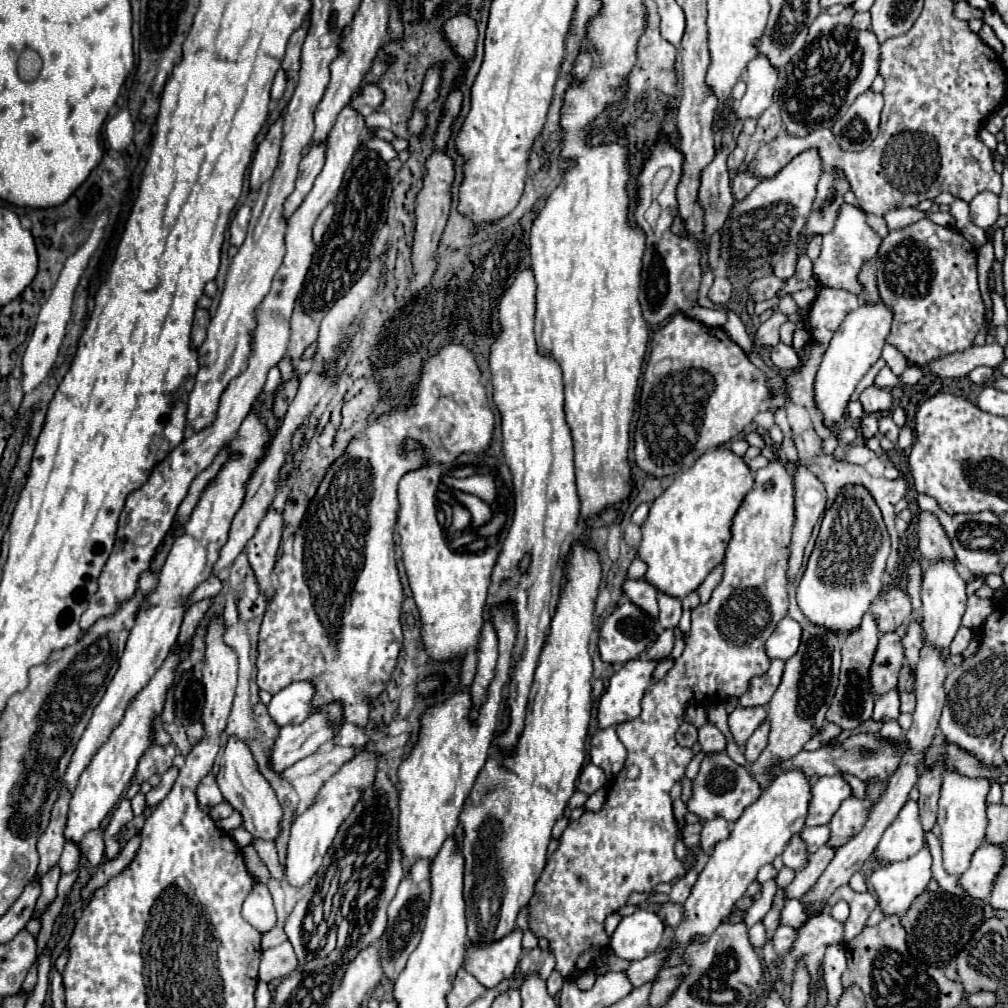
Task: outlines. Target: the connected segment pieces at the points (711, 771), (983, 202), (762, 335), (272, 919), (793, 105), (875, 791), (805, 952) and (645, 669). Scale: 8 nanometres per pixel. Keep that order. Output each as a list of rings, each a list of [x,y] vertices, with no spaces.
[[[726,751],[714,753],[714,755],[706,755],[702,759],[700,771],[698,771],[696,779],[692,781],[692,791],[694,791],[694,795],[688,801],[688,811],[690,813],[696,813],[704,821],[710,821],[714,817],[724,817],[730,823],[738,821],[742,811],[748,805],[752,805],[762,793],[762,789],[758,791],[758,783],[754,783],[754,779],[750,779],[750,773],[744,767],[736,765],[726,755]]]
[[[982,191],[978,193],[972,201],[970,201],[970,221],[980,227],[980,229],[988,229],[996,223],[998,219],[998,195],[990,193],[990,191]]]
[[[780,311],[774,313],[766,323],[762,323],[754,335],[754,341],[752,341],[752,349],[760,355],[760,347],[774,347],[780,343],[780,337],[778,337],[778,329],[784,321],[788,319],[798,319],[798,313],[796,315],[782,315]]]
[[[264,883],[254,885],[254,889],[244,901],[242,915],[260,933],[266,933],[276,925],[276,911],[272,905],[272,897]]]
[[[850,7],[840,15],[822,13],[808,31],[806,47],[780,71],[778,105],[790,135],[808,135],[818,127],[832,127],[878,75],[880,41],[874,31],[854,29],[852,17]]]
[[[874,781],[874,783],[865,782],[866,785],[866,799],[854,799],[848,797],[840,809],[836,811],[834,819],[830,821],[830,845],[840,847],[842,843],[846,843],[850,837],[854,837],[866,823],[869,814],[875,807],[876,803],[880,801],[880,797],[884,794],[886,784],[882,781]]]
[[[822,911],[816,917],[808,919],[804,923],[804,927],[800,927],[798,939],[796,939],[792,951],[782,961],[778,961],[780,979],[790,983],[796,959],[804,957],[806,965],[808,965],[808,971],[812,975],[810,989],[816,993],[820,989],[818,973],[820,973],[820,967],[822,967],[824,949],[828,945],[840,945],[842,937],[844,937],[844,923],[832,919],[832,915],[828,915],[828,911]]]
[[[634,659],[610,677],[610,685],[598,705],[600,729],[632,721],[640,715],[640,701],[652,683],[654,667],[656,663]]]

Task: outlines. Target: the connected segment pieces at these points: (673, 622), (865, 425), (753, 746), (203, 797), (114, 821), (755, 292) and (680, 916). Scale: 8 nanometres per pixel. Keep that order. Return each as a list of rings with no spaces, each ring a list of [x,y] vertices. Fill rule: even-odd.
[[[660,591],[658,605],[660,605],[660,615],[658,615],[660,627],[676,627],[682,617],[682,601],[678,597],[672,597]]]
[[[866,413],[864,417],[862,417],[862,427],[860,427],[860,431],[862,431],[862,435],[866,437],[866,439],[870,439],[870,437],[874,437],[876,433],[878,433],[878,421],[880,421],[880,415],[878,413]]]
[[[764,723],[762,727],[758,727],[758,731],[754,731],[754,735],[748,739],[746,749],[744,749],[744,757],[748,763],[754,763],[758,759],[758,755],[762,753],[762,749],[768,743],[768,723]]]
[[[206,775],[202,779],[202,783],[196,787],[196,791],[198,791],[200,807],[214,807],[218,803],[226,803],[226,799],[216,783],[216,775]]]
[[[124,797],[124,799],[118,803],[118,807],[114,809],[112,819],[110,819],[108,827],[106,827],[106,833],[108,833],[108,835],[116,835],[128,821],[132,821],[132,809],[130,809],[130,801]]]
[[[768,273],[756,281],[752,281],[750,285],[750,295],[754,297],[754,301],[764,301],[764,299],[772,299],[780,289],[784,289],[786,281],[778,279],[774,273]]]
[[[664,903],[662,905],[662,919],[664,919],[664,923],[678,927],[684,921],[684,907],[674,905],[674,903]]]

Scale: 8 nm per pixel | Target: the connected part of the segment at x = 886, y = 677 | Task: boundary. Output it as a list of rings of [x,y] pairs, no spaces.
[[[884,633],[874,655],[870,669],[870,683],[874,683],[874,693],[886,693],[896,687],[898,673],[904,663],[902,639],[896,633]]]

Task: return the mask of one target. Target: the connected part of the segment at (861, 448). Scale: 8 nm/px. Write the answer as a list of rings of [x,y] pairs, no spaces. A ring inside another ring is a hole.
[[[856,445],[847,450],[845,459],[849,463],[865,465],[869,460],[875,457],[873,451],[871,451],[866,445]]]

